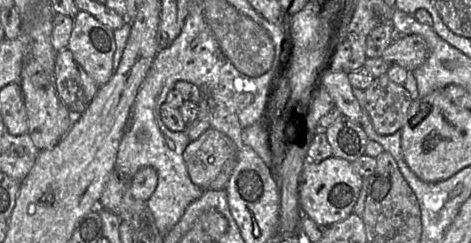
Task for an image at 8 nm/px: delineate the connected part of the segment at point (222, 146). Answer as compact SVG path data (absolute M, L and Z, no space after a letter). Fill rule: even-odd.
M209 128L183 152L189 176L204 190L224 190L237 163L237 147L223 132Z

